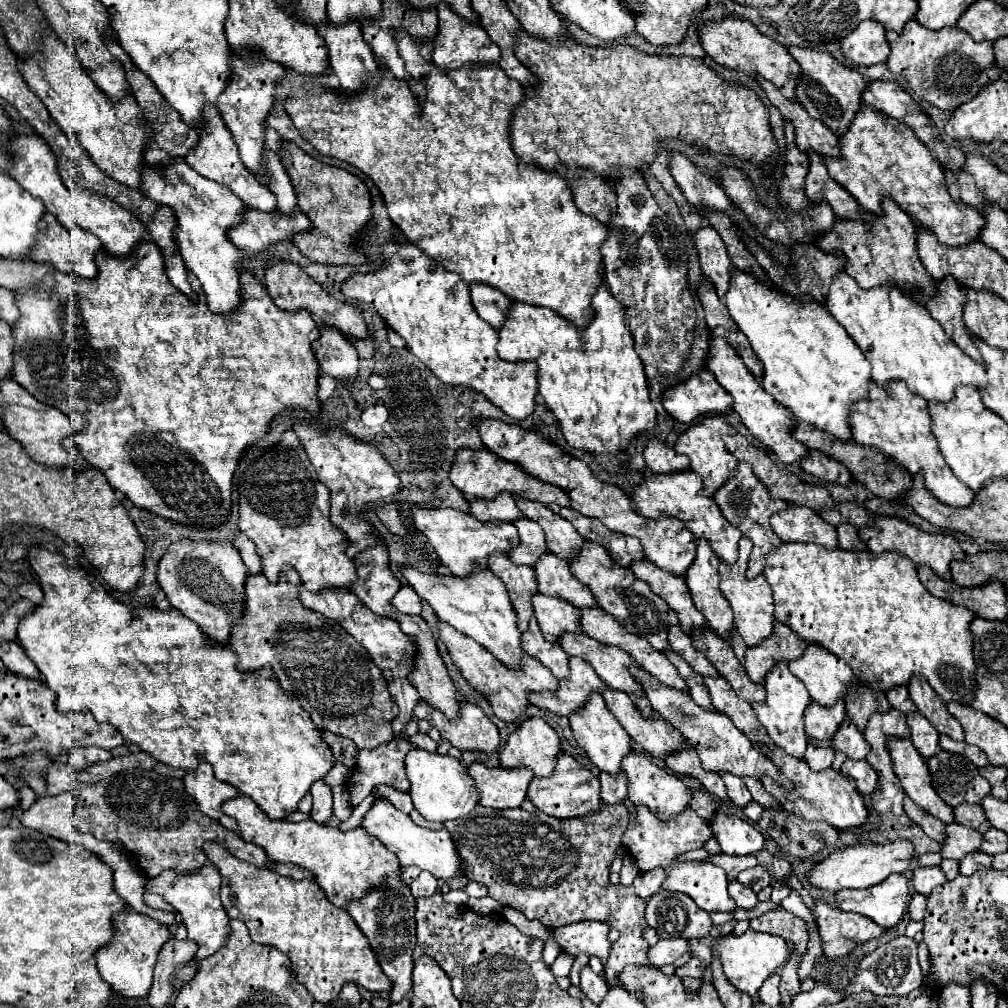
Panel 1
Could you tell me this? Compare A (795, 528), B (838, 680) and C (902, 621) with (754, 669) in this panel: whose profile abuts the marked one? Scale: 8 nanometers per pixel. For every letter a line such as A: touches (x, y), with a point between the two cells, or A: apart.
A: apart
B: touches (800, 654)
C: touches (792, 630)

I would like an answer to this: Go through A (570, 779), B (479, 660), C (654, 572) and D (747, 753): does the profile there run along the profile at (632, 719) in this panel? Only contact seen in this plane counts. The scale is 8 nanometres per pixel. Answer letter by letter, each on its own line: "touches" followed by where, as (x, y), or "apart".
A: apart
B: apart
C: apart
D: touches (672, 725)

